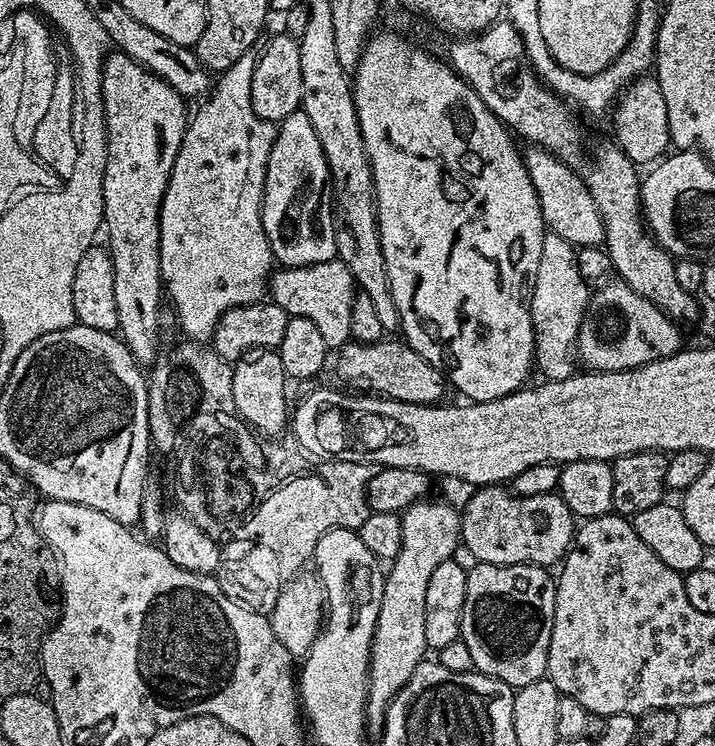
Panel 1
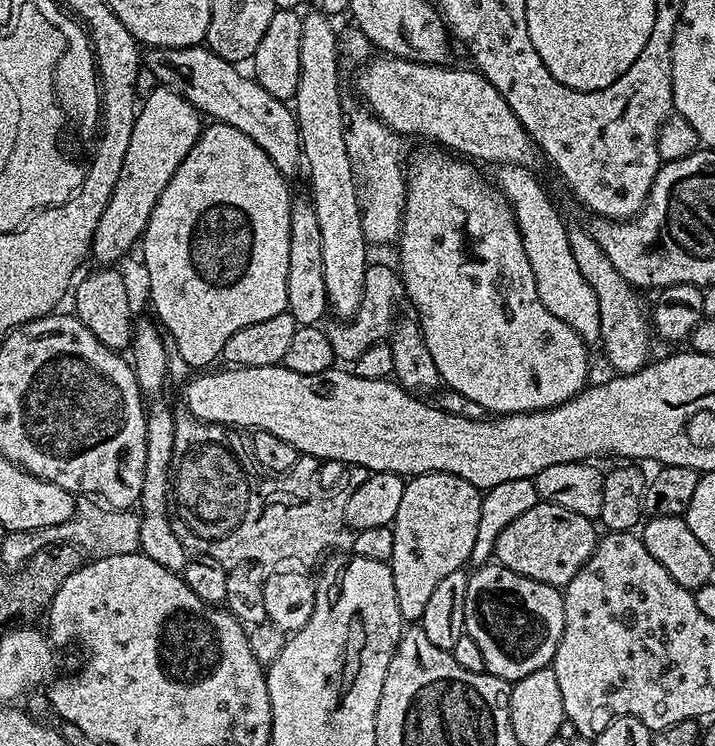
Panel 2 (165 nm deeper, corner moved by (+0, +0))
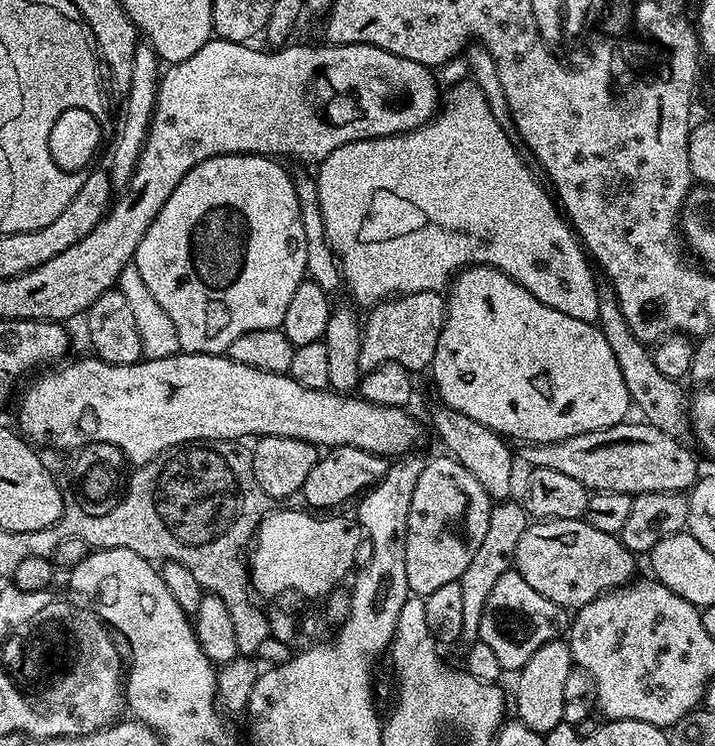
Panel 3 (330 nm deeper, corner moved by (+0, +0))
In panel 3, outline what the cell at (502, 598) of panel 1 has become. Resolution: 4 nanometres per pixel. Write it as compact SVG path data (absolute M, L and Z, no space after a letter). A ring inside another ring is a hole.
M513 570L502 574L494 590L490 590L490 598L486 598L486 606L482 610L478 638L486 642L490 650L494 650L501 669L518 670L530 662L534 650L557 639L565 631L569 620L569 613L565 609L550 602L550 598L538 594L538 590L534 590L534 586L530 586L530 582L526 582L520 572Z

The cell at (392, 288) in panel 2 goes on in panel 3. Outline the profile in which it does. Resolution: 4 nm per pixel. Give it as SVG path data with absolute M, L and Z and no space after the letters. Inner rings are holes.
M411 292L405 296L391 297L373 307L366 316L362 328L364 341L362 354L358 354L358 366L361 373L374 370L386 362L401 364L413 374L427 369L431 365L438 338L442 334L446 300L440 292Z

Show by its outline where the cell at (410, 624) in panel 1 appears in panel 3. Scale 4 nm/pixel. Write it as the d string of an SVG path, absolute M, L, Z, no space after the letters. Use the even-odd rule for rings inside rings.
M440 454L437 460L429 459L425 463L422 474L418 478L418 487L414 490L414 502L410 502L410 518L406 526L406 582L409 593L425 597L434 594L434 590L438 590L442 586L455 584L459 581L461 574L470 566L470 558L474 558L474 550L478 550L478 546L482 546L482 538L486 535L486 526L490 522L492 506L493 501L487 490L478 482L478 478L474 478L474 474L470 474L470 470L466 470L466 466L462 466L451 456Z

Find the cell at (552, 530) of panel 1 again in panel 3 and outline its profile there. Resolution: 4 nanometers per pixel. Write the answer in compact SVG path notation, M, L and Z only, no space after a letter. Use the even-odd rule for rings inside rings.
M582 518L541 520L529 523L522 534L516 547L514 568L534 586L534 590L538 590L538 594L565 610L575 610L603 592L629 583L637 575L636 560L637 557L620 543L619 535L594 530L594 526Z

